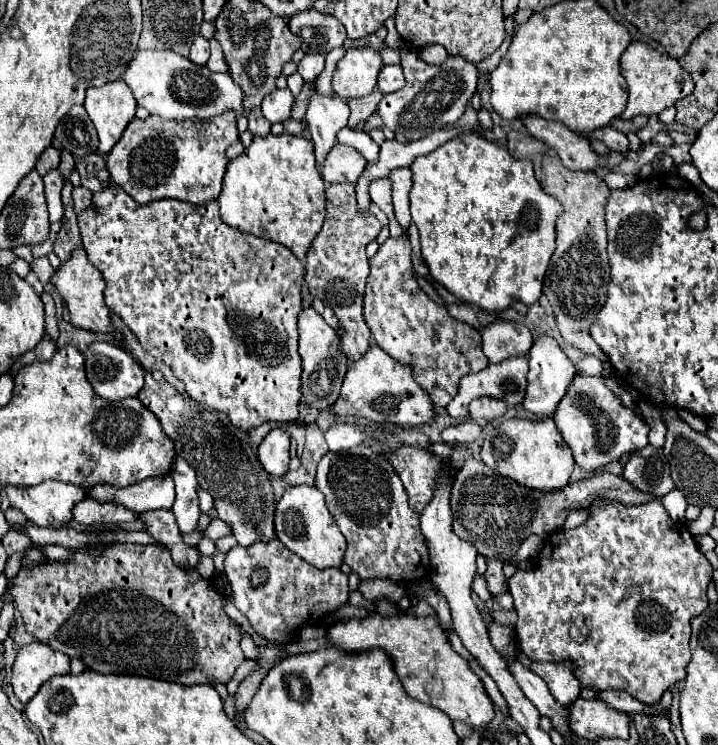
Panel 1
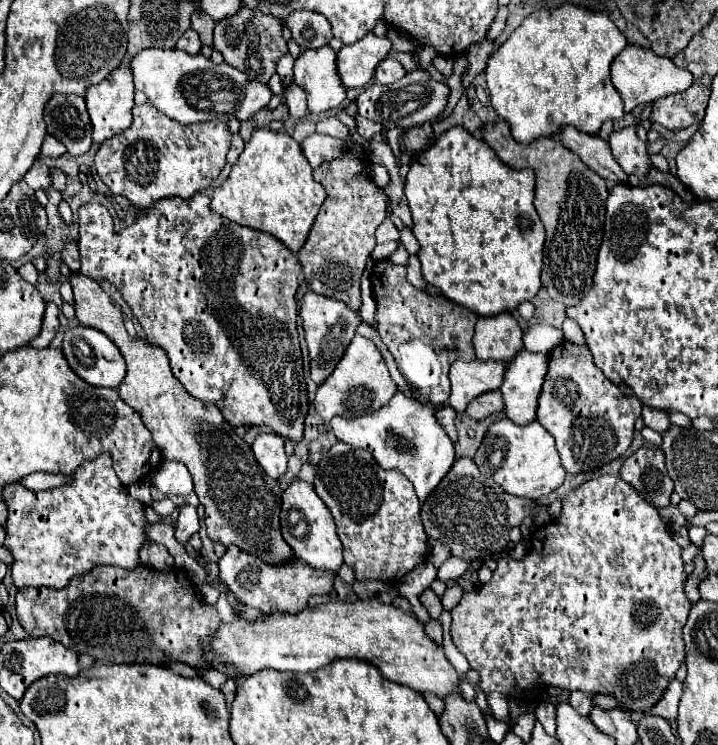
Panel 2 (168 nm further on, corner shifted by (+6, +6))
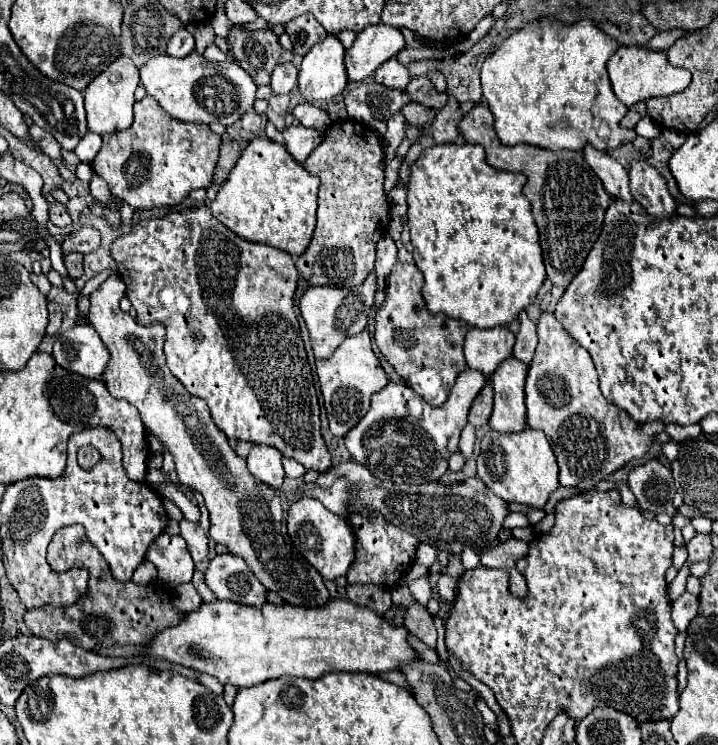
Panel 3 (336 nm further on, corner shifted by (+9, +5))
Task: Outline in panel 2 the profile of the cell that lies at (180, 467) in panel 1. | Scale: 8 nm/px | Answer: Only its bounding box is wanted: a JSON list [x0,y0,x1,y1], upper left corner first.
[176,505,200,545]

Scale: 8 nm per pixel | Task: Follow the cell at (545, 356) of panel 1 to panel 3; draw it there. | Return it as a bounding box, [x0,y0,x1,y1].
[489,358,527,432]

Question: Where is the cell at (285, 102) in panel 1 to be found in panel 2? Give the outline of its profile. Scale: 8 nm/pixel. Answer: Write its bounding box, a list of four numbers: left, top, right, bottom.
[130,49,272,125]

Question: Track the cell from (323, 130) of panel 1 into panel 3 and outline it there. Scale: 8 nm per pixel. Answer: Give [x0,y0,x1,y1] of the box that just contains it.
[297,34,347,102]

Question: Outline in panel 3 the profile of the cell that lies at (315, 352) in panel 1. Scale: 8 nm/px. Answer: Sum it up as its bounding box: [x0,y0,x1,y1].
[299,274,375,360]

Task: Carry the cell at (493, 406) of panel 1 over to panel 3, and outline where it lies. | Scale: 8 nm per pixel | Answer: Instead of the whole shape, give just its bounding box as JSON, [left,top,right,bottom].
[469,384,493,428]

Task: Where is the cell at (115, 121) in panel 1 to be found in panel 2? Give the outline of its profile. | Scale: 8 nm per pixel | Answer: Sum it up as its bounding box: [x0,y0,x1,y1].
[86,65,134,143]

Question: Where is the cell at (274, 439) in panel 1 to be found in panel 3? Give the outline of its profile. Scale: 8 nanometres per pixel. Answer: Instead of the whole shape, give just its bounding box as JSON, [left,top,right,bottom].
[247,444,285,488]

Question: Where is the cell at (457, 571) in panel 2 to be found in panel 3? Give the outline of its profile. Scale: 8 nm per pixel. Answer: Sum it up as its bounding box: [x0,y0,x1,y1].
[409,572,431,604]

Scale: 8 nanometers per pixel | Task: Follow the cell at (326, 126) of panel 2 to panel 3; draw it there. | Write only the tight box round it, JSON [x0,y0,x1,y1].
[293,104,331,132]

